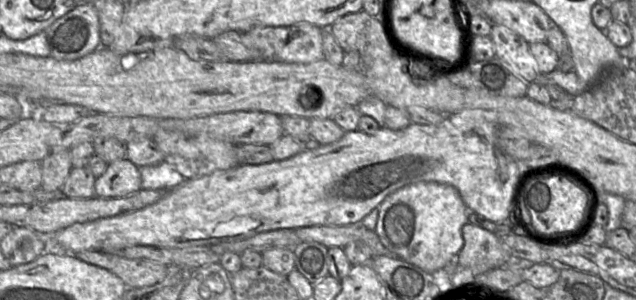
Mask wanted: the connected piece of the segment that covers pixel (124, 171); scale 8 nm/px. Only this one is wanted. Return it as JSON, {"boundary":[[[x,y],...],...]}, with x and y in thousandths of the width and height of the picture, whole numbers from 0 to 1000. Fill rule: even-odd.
{"boundary":[[[200,533],[170,547],[162,583],[149,600],[149,653],[159,660],[197,657],[222,633],[219,557]]]}

